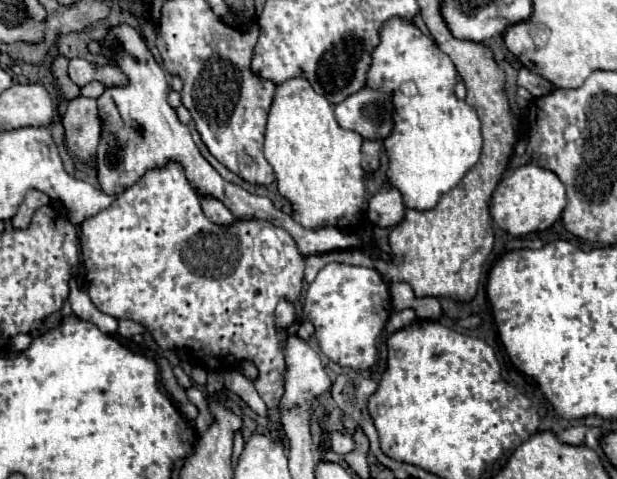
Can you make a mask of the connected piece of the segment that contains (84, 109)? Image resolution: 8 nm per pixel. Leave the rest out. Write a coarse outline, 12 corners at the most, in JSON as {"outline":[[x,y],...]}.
{"outline":[[71,99],[65,143],[81,163],[95,163],[101,137],[97,101]]}

